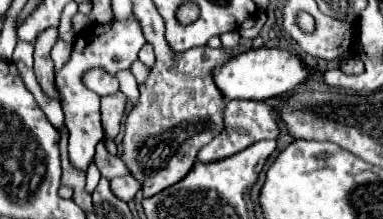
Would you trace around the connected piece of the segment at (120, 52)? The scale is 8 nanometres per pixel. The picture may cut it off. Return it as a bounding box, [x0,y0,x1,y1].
[57,16,147,170]

